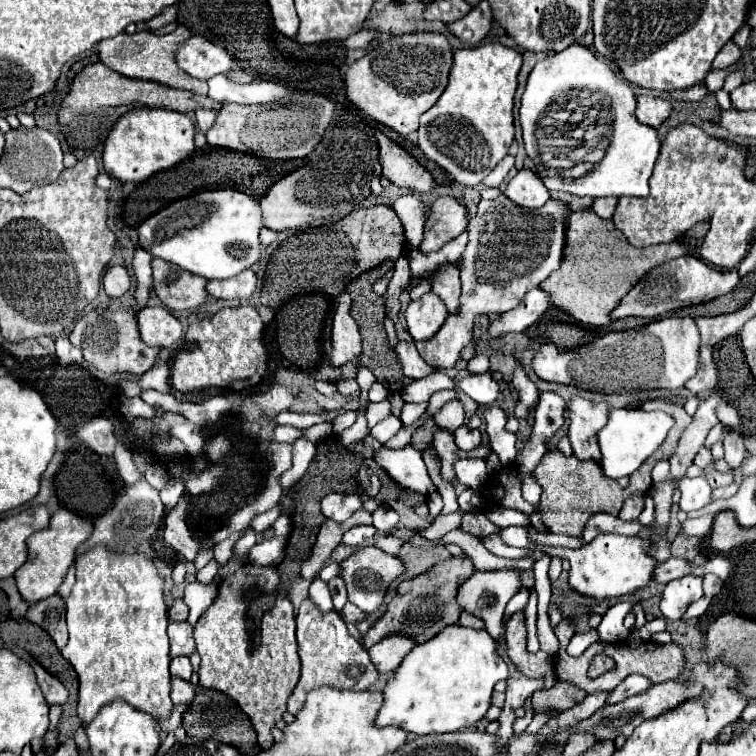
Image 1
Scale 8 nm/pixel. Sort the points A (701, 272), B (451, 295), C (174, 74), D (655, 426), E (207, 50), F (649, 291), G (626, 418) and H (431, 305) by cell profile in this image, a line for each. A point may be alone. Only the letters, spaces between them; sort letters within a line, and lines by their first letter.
A F
B
C
D G
E
H

